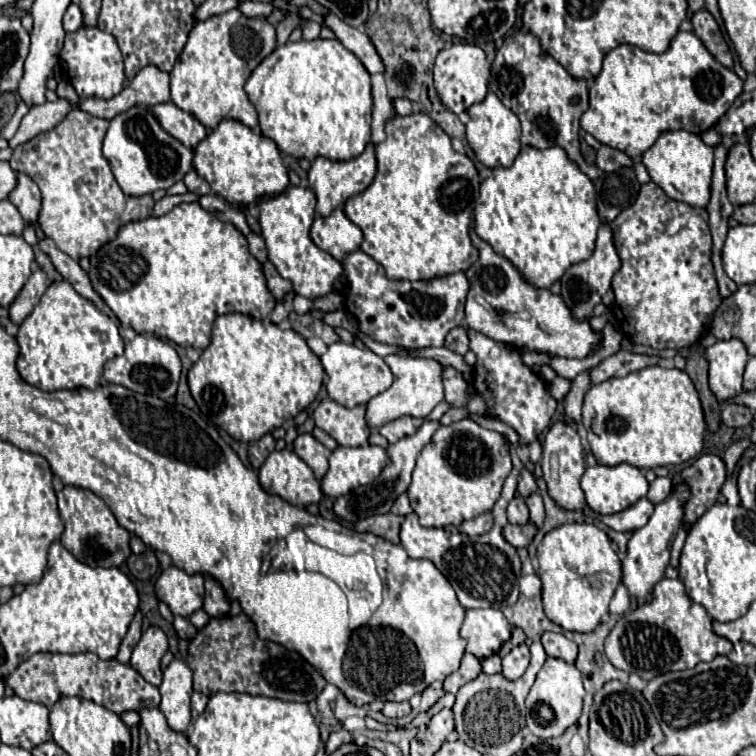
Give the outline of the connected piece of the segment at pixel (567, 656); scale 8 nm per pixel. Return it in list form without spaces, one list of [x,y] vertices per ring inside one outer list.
[[[546,631],[546,633],[542,633],[540,641],[542,641],[542,647],[544,647],[548,657],[558,657],[558,659],[562,659],[566,663],[574,663],[576,661],[576,653],[578,653],[576,643],[570,641],[568,637],[564,637],[562,633]]]

